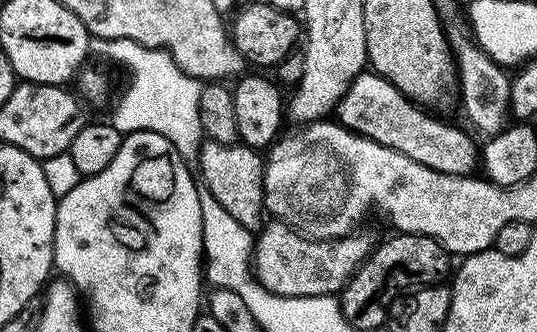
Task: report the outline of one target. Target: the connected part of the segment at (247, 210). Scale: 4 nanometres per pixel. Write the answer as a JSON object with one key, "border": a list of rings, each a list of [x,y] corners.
{"border":[[[207,139],[199,150],[196,166],[200,168],[198,174],[203,187],[212,192],[212,196],[234,220],[251,232],[262,228],[266,214],[263,200],[265,159],[259,151],[239,143],[224,145]]]}

